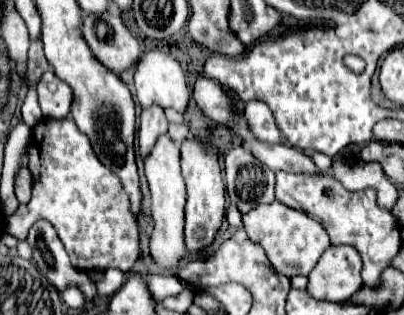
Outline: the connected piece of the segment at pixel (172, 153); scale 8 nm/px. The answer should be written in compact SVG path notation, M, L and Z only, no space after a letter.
M160 135L150 155L146 157L144 165L146 165L146 179L150 185L150 193L152 193L152 219L154 219L150 253L158 265L174 267L186 253L186 247L184 247L186 187L184 187L184 179L180 173L180 151L176 143L168 135Z

